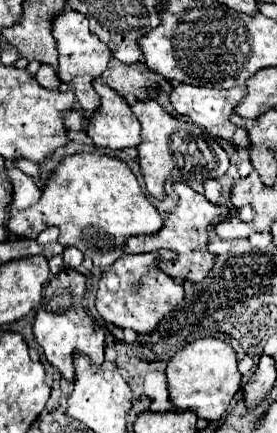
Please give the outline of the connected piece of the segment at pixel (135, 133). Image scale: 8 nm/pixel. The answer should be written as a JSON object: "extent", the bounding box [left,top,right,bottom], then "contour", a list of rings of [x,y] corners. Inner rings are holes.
{"extent":[87,78,141,150],"contour":[[[97,78],[93,86],[101,96],[101,106],[89,116],[91,126],[87,128],[87,134],[97,146],[109,150],[137,148],[141,142],[141,126],[139,120],[131,114],[127,100],[111,90],[103,78]]]}

